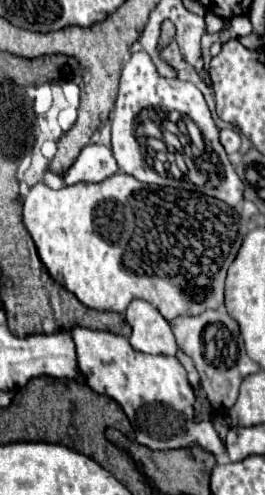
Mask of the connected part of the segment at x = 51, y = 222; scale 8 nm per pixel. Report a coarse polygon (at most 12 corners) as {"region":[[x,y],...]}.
{"region":[[126,173],[30,187],[50,277],[98,311],[224,303],[234,207]]}

